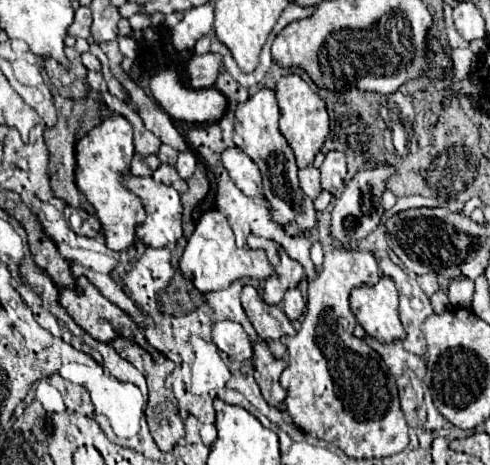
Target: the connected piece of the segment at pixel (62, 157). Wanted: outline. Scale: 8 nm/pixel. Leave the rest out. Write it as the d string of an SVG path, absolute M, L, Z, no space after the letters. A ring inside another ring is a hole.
M54 92L53 97L56 110L58 110L58 122L56 122L56 126L44 130L44 142L46 142L48 152L50 152L50 166L48 166L48 170L50 170L50 186L52 186L52 194L56 198L60 198L66 204L78 208L83 206L87 199L74 186L76 140L80 140L92 129L94 124L100 122L102 104L100 104L100 100L94 100L94 98L84 98L84 100L78 100L78 102L66 100L56 92Z

